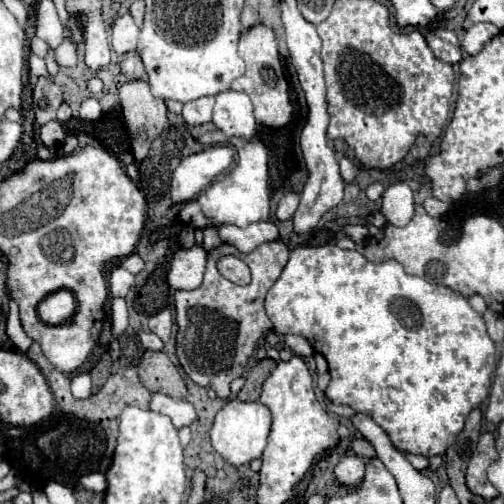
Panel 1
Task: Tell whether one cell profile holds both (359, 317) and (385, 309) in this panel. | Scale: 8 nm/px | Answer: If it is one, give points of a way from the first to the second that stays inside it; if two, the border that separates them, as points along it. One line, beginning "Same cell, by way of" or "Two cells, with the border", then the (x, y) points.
Same cell, by way of (373, 321)

